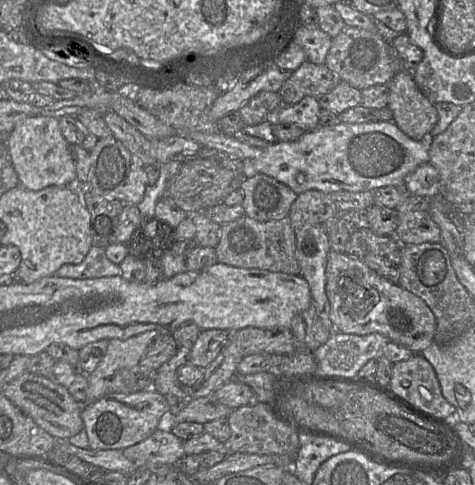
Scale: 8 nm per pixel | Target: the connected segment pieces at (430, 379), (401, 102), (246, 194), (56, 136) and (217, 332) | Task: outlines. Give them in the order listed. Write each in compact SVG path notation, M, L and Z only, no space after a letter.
M421 354L393 364L388 387L412 405L434 416L459 421L455 407L442 394L433 366Z
M401 70L388 82L388 108L393 112L393 122L409 138L413 140L427 140L428 133L436 125L438 114L432 104L418 89L411 70Z
M248 170L239 188L243 192L244 214L254 220L266 222L287 217L297 194L274 178Z
M47 116L29 117L17 124L6 139L11 162L19 184L31 191L49 186L75 186L76 168L69 152L69 143L59 128L59 119Z
M221 329L201 330L187 358L187 362L206 368L228 343L230 332Z

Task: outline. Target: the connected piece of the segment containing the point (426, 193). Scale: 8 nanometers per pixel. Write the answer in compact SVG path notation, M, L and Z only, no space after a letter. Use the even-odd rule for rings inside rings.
M430 162L423 163L404 178L402 188L407 195L431 200L439 195L439 172Z

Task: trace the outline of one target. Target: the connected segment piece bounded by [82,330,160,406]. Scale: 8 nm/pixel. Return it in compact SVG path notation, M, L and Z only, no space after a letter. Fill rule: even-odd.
M156 330L147 331L131 338L120 340L111 339L107 352L96 369L88 374L88 387L85 401L82 406L89 405L100 398L112 393L134 393L137 391L137 382L141 377L139 361L148 346L160 333Z

